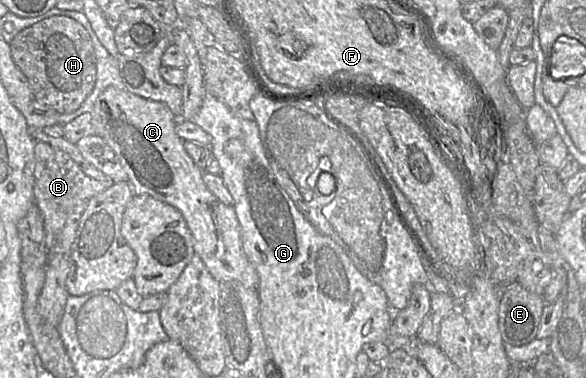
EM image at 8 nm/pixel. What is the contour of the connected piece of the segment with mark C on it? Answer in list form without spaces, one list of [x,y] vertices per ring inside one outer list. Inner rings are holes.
[[[107,87],[90,112],[95,134],[114,151],[135,194],[145,194],[176,208],[193,237],[193,250],[218,282],[239,281],[258,289],[259,277],[246,257],[233,205],[220,202],[204,185],[203,170],[186,153],[174,131],[178,118],[162,102],[145,99],[127,89]]]

